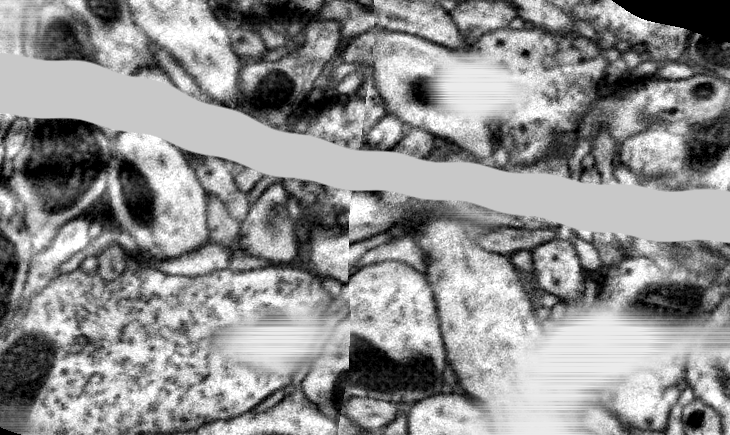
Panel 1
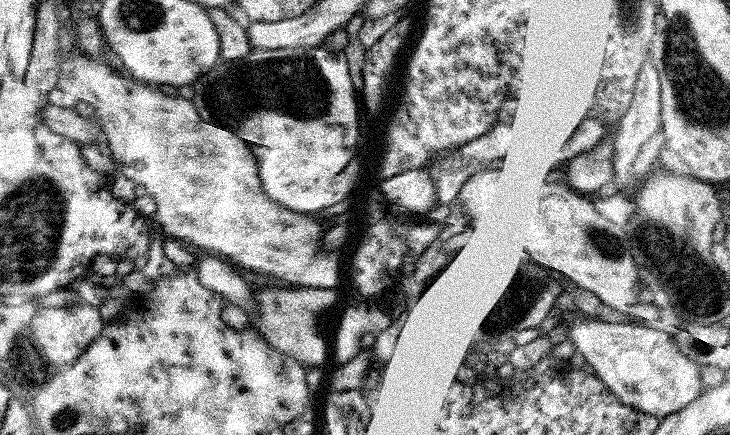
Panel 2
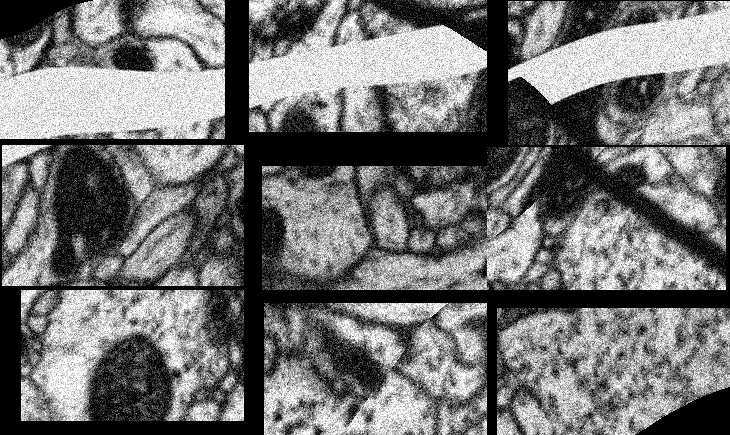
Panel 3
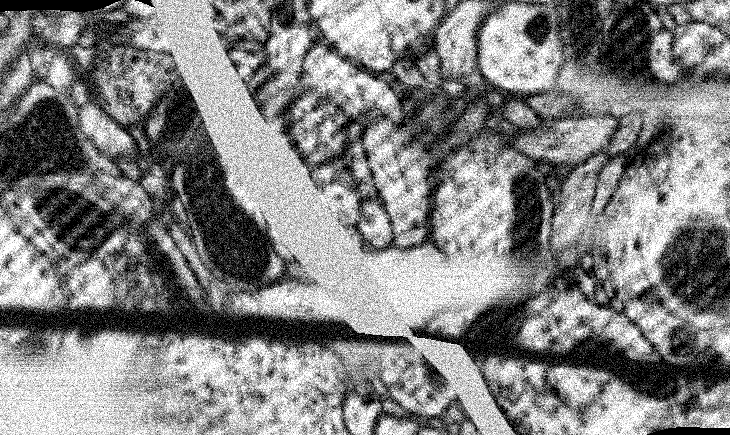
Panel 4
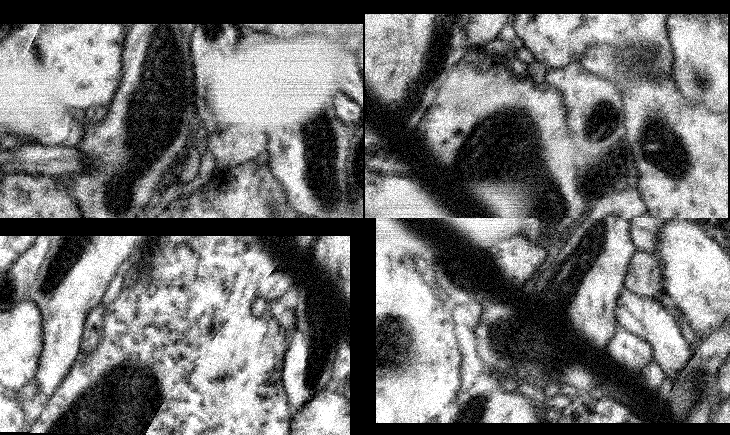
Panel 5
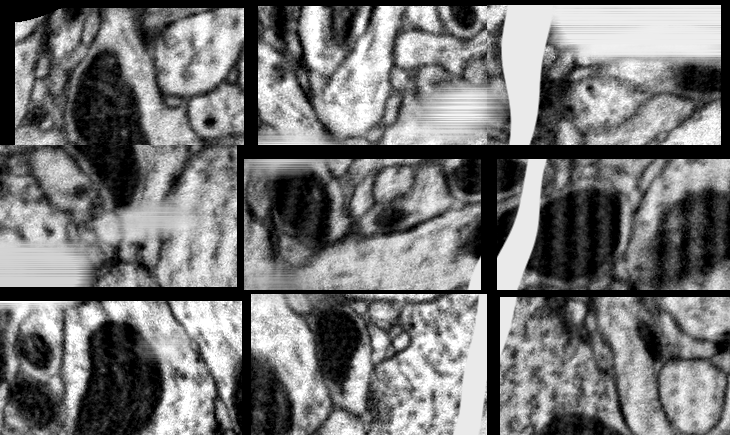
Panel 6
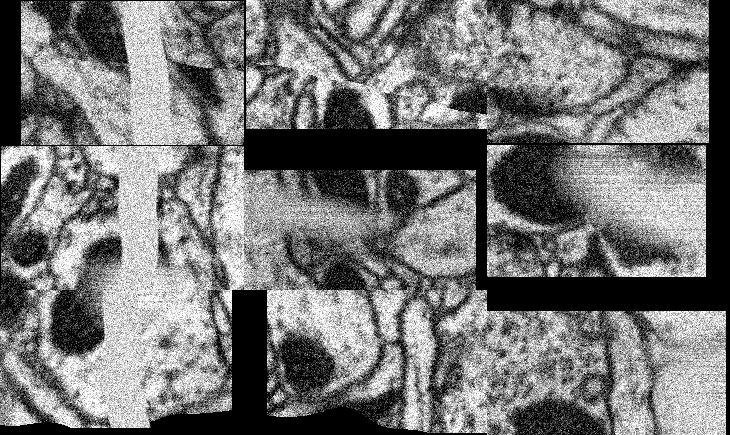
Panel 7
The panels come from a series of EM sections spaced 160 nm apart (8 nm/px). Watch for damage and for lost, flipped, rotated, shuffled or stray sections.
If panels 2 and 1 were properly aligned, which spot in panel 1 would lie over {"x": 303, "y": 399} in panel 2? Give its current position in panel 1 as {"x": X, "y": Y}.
{"x": 479, "y": 43}

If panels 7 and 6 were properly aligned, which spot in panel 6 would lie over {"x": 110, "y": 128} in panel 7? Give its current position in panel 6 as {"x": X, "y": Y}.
{"x": 56, "y": 196}

